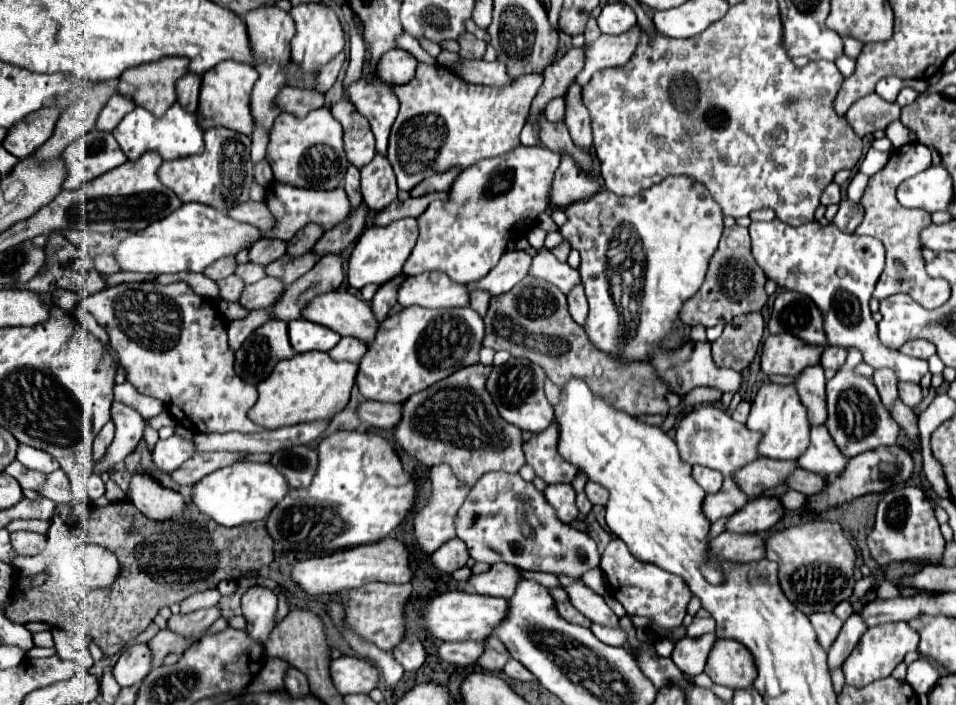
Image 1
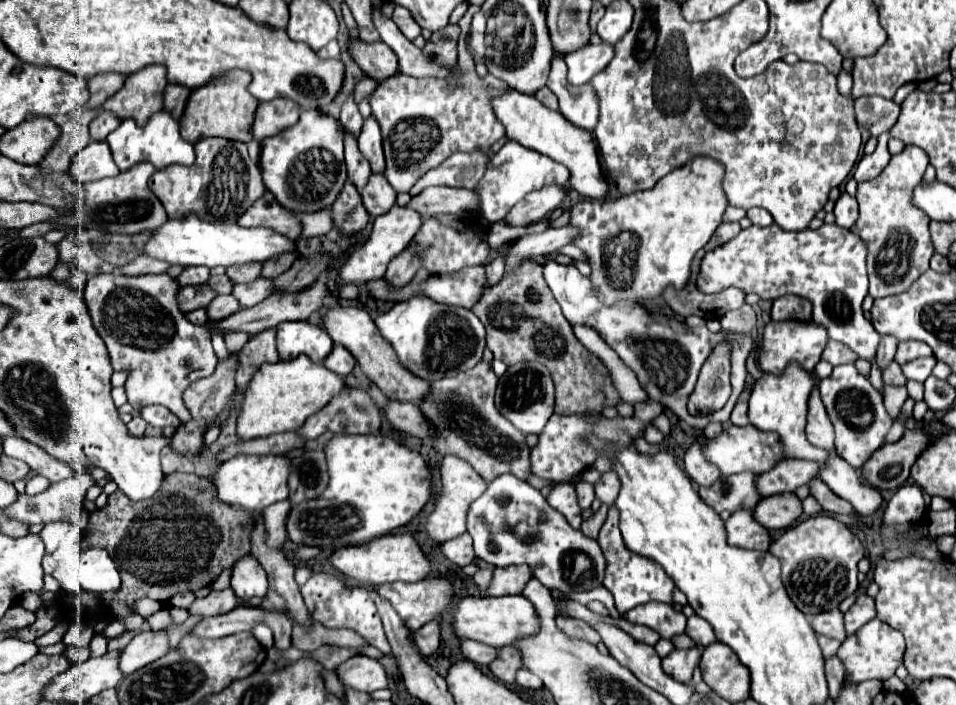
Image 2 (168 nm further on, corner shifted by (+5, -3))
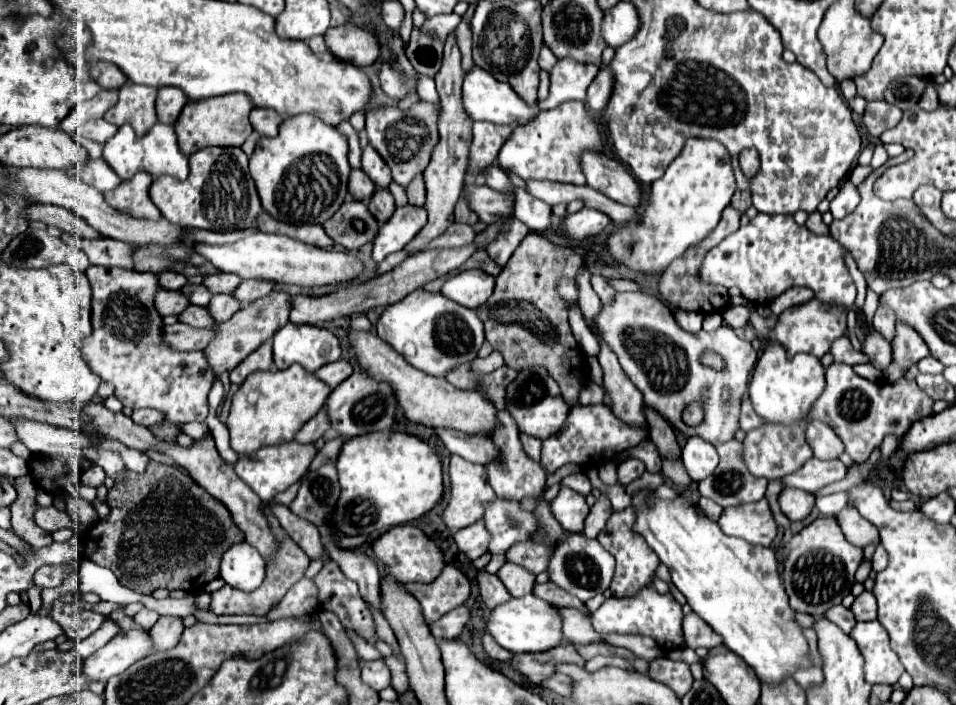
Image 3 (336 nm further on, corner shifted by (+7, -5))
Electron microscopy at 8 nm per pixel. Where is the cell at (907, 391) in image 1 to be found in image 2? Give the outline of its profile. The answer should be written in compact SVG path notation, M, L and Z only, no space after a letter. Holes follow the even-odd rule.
M892 360L892 364L888 364L888 366L882 370L882 380L884 380L886 384L892 384L892 386L900 386L900 384L904 386L904 384L906 384L904 374L902 374L898 362L894 362L894 360Z

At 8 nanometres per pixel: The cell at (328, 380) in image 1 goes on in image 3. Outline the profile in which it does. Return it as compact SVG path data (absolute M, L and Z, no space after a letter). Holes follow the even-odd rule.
M292 364L286 370L252 372L240 390L232 398L232 410L226 420L230 430L230 446L238 454L250 454L266 444L284 444L324 406L332 388L304 370L300 364Z

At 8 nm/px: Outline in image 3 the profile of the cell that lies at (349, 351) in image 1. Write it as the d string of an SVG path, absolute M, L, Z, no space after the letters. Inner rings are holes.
M336 360L336 362L330 362L330 364L322 366L314 374L320 376L322 382L326 382L330 388L334 388L352 374L352 364L348 360Z

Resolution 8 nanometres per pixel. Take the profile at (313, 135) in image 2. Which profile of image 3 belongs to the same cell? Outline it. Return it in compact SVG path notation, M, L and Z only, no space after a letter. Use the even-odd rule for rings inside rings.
M312 114L288 116L276 138L260 138L250 156L250 174L262 206L282 222L324 224L344 202L348 190L348 138Z

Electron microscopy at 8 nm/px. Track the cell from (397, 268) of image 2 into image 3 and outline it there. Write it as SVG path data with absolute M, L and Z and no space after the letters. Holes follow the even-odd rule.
M454 34L448 36L446 48L444 48L444 62L440 72L434 76L436 80L436 90L440 94L440 120L438 120L438 130L440 130L440 144L432 152L432 162L428 170L424 170L424 182L426 182L426 212L428 212L428 222L426 226L416 234L416 238L404 248L404 250L416 250L422 252L434 238L446 232L446 228L454 222L454 206L460 198L460 186L464 184L464 170L468 164L468 148L472 142L472 118L464 110L462 104L462 70L460 70L460 52L454 40Z

